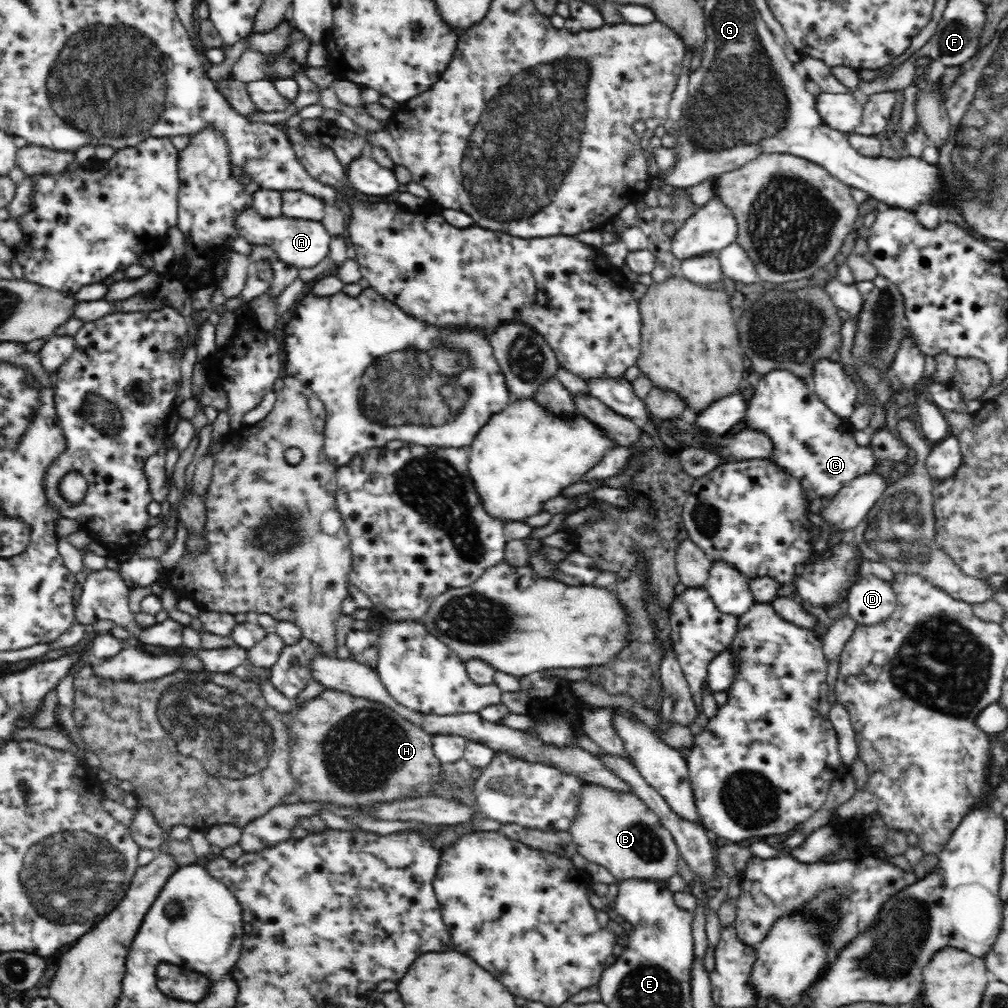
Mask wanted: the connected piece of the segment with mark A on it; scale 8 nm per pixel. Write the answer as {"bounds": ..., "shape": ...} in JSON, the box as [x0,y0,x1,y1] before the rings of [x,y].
{"bounds":[236,209,331,270],"shape":[[[254,209],[242,211],[236,224],[239,234],[252,245],[269,246],[278,257],[278,261],[292,265],[298,270],[315,267],[329,253],[331,234],[321,222],[303,219],[264,218]]]}

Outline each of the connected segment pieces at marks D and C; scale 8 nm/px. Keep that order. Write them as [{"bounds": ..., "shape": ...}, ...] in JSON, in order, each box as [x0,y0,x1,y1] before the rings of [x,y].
[{"bounds":[847,570,895,625],"shape":[[[867,570],[867,575],[850,589],[847,612],[858,625],[872,625],[886,620],[895,609],[894,589],[886,580]]]},{"bounds":[742,370,878,502],"shape":[[[772,370],[769,374],[761,376],[756,386],[756,394],[752,396],[747,406],[742,427],[760,431],[774,442],[775,449],[774,454],[770,455],[770,462],[776,463],[780,469],[800,482],[808,502],[818,497],[822,497],[823,500],[834,499],[834,496],[854,481],[854,478],[874,471],[878,461],[870,446],[856,444],[855,430],[850,422],[837,418],[826,403],[823,403],[801,378],[789,370]]]}]

